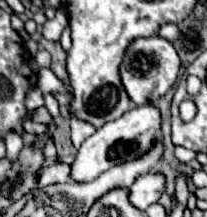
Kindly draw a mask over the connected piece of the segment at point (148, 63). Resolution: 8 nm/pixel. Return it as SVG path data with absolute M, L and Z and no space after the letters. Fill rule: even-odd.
M161 36L153 38L137 38L137 42L131 42L131 46L125 52L123 64L121 64L121 80L129 94L129 98L139 104L149 104L157 96L167 94L167 90L175 84L179 76L179 56L173 48L173 44Z

